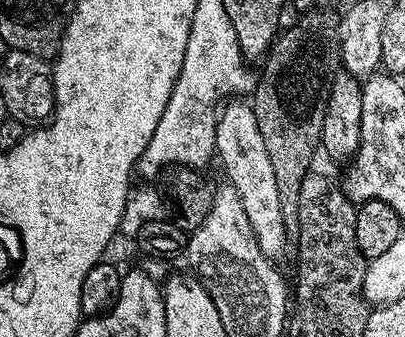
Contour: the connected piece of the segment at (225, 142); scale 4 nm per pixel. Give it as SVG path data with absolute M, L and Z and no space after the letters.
M235 99L227 104L222 106L215 128L217 161L223 164L231 180L230 188L239 194L259 245L268 255L276 255L287 245L287 225L283 222L282 213L285 201L279 195L277 175L273 175L273 163L269 159L269 151L265 149L265 139L261 136L254 108L248 102L246 105L243 99Z

